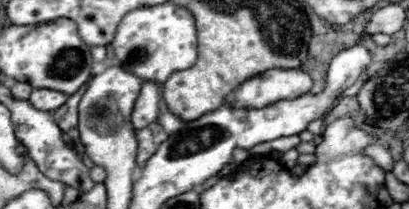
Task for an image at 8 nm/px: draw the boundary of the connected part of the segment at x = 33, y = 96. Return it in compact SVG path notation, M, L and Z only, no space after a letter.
M34 89L30 93L30 103L42 111L56 111L66 99L66 93L58 93L54 89Z

